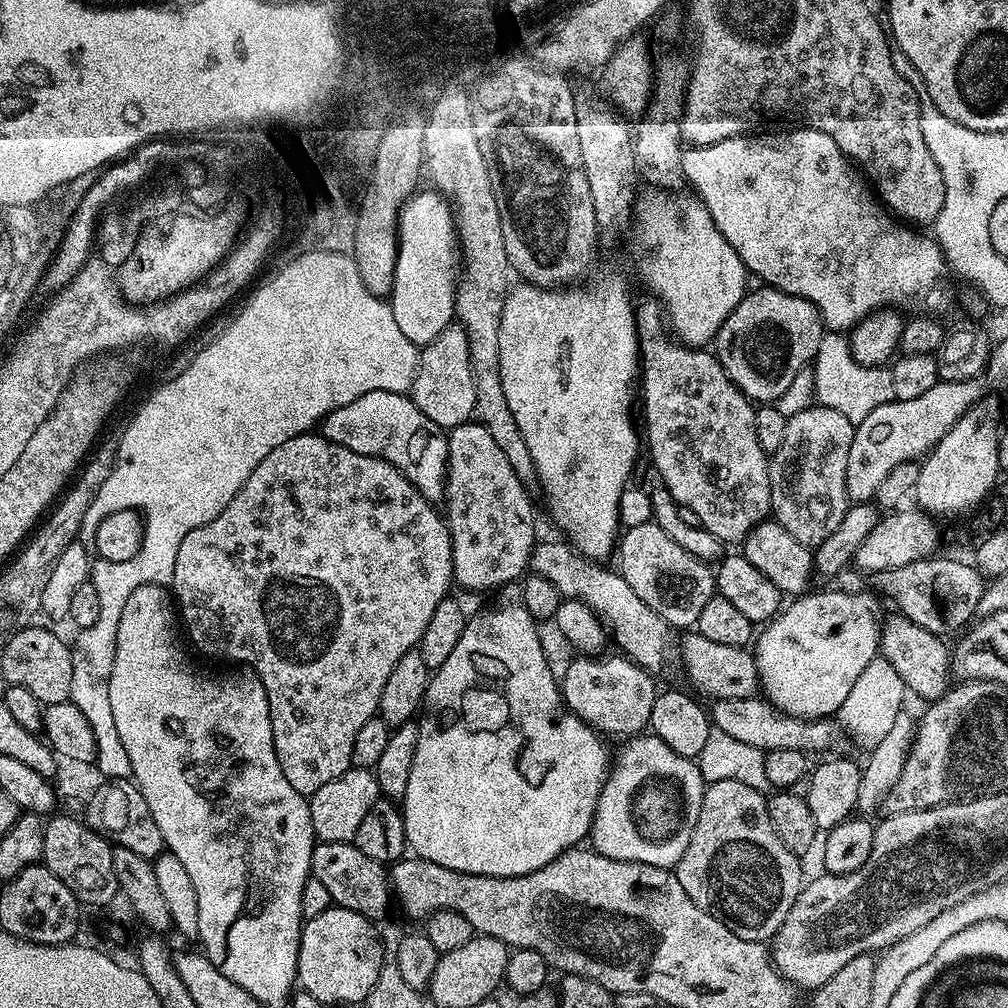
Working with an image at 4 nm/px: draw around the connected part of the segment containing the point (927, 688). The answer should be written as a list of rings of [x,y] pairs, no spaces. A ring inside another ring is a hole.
[[[892,614],[881,623],[880,626],[880,646],[879,655],[886,658],[886,662],[890,662],[890,666],[894,666],[894,670],[898,670],[898,678],[902,678],[905,689],[909,693],[912,692],[916,696],[921,696],[924,702],[937,700],[938,697],[944,695],[950,687],[950,648],[948,648],[941,637],[930,634],[930,630],[922,630],[922,626],[910,622],[906,617],[899,614]]]

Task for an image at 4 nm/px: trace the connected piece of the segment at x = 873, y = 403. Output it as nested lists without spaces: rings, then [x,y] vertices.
[[[825,331],[812,361],[815,378],[815,399],[821,407],[838,410],[852,424],[858,425],[870,411],[895,399],[891,369],[858,363],[852,354],[851,343],[843,333]]]

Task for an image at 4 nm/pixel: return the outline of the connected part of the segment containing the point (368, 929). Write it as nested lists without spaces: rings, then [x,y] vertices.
[[[337,906],[318,914],[318,918],[304,920],[294,948],[294,976],[300,979],[299,987],[325,1006],[367,1001],[386,963],[376,928],[362,913]]]

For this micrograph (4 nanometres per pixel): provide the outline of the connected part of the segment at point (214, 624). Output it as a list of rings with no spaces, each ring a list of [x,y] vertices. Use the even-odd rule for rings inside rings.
[[[305,434],[290,438],[290,442],[282,442],[282,446],[270,450],[270,454],[254,466],[250,478],[246,478],[242,490],[234,494],[230,506],[226,506],[218,518],[198,526],[198,530],[190,530],[190,534],[182,538],[182,546],[178,546],[170,591],[178,605],[182,628],[184,624],[198,651],[221,656],[224,660],[245,660],[248,663],[245,665],[256,673],[266,690],[270,706],[278,766],[282,766],[286,782],[290,782],[290,786],[294,786],[294,790],[305,798],[312,797],[322,790],[322,786],[326,786],[326,782],[334,782],[338,774],[352,767],[354,737],[371,716],[377,715],[382,686],[386,686],[390,670],[394,670],[402,654],[413,651],[419,645],[438,602],[446,599],[448,587],[453,587],[452,535],[448,532],[445,517],[432,508],[435,508],[433,501],[426,499],[390,462],[376,456],[354,454],[354,450],[326,439],[323,434]]]

